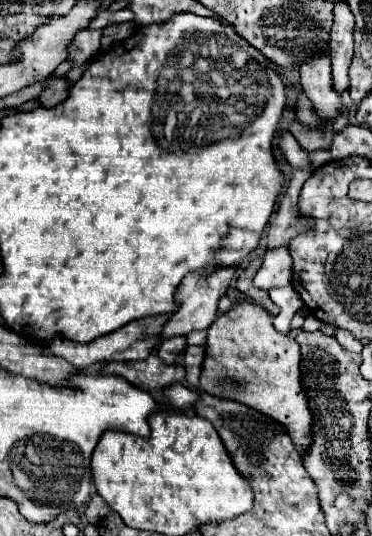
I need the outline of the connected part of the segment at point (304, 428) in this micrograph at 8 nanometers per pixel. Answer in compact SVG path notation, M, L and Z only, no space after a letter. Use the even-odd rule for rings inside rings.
M239 301L235 309L217 317L207 333L207 357L199 387L215 397L233 399L265 413L285 427L299 455L305 453L305 449L309 449L309 437L313 437L313 415L301 389L301 355L297 341L291 335L275 331L273 315L249 301ZM225 381L237 381L237 389L225 391Z

